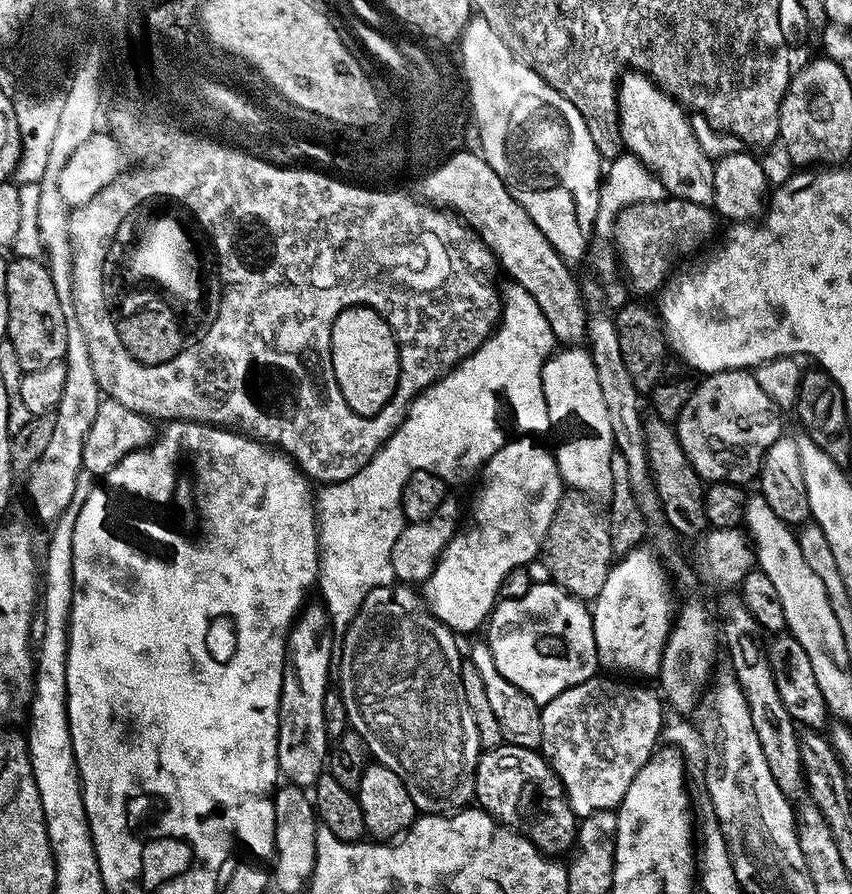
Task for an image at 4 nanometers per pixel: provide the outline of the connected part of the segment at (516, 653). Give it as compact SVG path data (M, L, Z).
M533 583L532 589L517 600L501 599L490 617L490 625L492 624L490 658L495 661L498 671L511 684L518 686L541 706L548 704L563 691L595 677L598 672L594 626L589 605L576 596L571 596L559 584L547 583Z

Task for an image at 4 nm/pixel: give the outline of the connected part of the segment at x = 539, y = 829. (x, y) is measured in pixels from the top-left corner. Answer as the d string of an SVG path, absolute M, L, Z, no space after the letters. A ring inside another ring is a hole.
M500 742L497 748L492 748L481 755L476 767L476 795L479 807L489 812L493 818L505 824L507 828L515 828L527 835L528 839L545 854L560 854L574 844L577 835L578 817L572 812L565 796L565 788L559 774L549 761L537 749L523 748L517 744Z

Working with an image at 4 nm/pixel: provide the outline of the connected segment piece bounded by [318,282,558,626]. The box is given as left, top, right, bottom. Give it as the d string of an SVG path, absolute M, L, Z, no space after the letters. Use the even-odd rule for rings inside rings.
M512 282L509 285L502 292L502 319L494 334L489 335L488 341L473 356L461 360L451 372L443 373L435 384L424 389L412 401L403 423L357 476L351 476L341 484L327 485L321 496L319 493L318 520L324 539L322 568L325 573L332 575L323 577L322 602L333 625L351 624L374 589L393 583L396 572L393 549L406 531L406 489L417 472L432 472L445 482L468 480L483 469L503 444L508 443L508 431L512 431L512 434L540 434L536 432L551 430L554 412L549 407L548 395L544 393L543 370L558 341L538 302L521 284Z

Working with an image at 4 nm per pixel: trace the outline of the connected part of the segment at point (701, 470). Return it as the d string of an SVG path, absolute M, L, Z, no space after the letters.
M735 368L729 372L713 372L705 375L696 388L692 401L684 408L680 419L674 427L680 444L686 450L694 470L705 482L727 482L730 484L747 485L747 480L755 481L760 471L760 463L774 442L780 439L784 429L780 421L782 409L774 402L766 390L756 381L755 375Z

